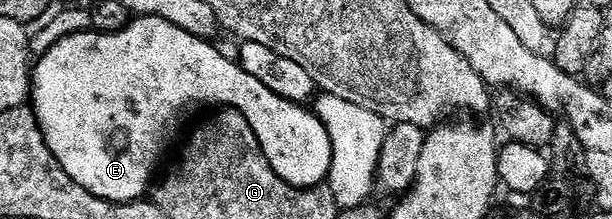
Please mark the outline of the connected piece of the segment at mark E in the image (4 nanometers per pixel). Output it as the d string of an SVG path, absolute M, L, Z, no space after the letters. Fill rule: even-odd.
M138 16L122 33L98 33L96 31L76 33L59 43L55 43L55 47L51 47L47 52L40 54L38 61L41 62L38 65L36 62L33 73L34 87L31 91L33 114L36 115L37 121L41 125L41 130L45 135L45 141L51 147L55 159L59 159L63 171L67 171L67 175L71 175L71 179L75 183L79 183L79 187L83 187L91 195L95 195L99 199L114 203L132 203L142 200L146 196L145 192L149 189L149 180L152 179L153 172L156 171L157 164L161 161L161 156L168 151L169 144L176 139L177 132L181 129L181 116L189 108L197 109L200 105L217 105L213 107L238 109L257 132L257 138L261 140L261 146L271 163L271 167L275 171L275 175L279 175L279 179L283 179L291 187L296 189L315 189L324 186L328 182L329 172L333 163L333 143L327 127L317 117L316 112L309 110L308 113L305 110L308 108L304 104L288 101L279 95L275 95L275 91L263 87L263 83L259 83L259 79L255 79L255 75L247 75L247 71L241 68L234 58L232 61L231 58L224 57L213 46L213 43L210 43L206 38L191 35L187 31L175 27L169 21L164 21L162 17Z

